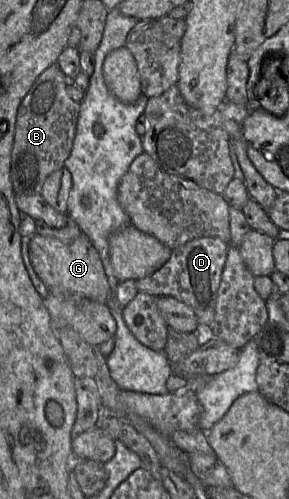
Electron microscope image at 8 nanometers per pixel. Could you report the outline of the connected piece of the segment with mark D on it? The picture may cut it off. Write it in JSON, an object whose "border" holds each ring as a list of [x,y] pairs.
{"border":[[[202,237],[172,250],[165,264],[151,275],[136,280],[139,292],[154,296],[170,296],[189,306],[200,327],[209,327],[214,319],[217,292],[226,262],[228,245],[219,238]]]}

